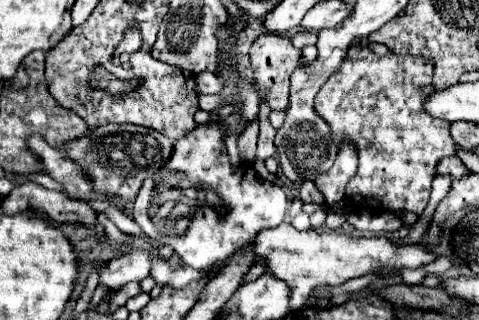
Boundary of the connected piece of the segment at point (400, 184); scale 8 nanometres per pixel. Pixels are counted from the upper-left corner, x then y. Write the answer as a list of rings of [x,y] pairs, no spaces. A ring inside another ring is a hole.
[[[352,44],[342,66],[320,88],[316,94],[316,112],[320,112],[322,120],[330,126],[336,148],[340,148],[344,142],[350,142],[358,150],[358,172],[346,186],[348,200],[354,206],[374,210],[410,210],[418,216],[422,214],[430,198],[436,164],[440,164],[444,156],[456,156],[460,150],[456,140],[450,136],[452,122],[428,116],[428,112],[424,112],[424,102],[430,92],[434,92],[432,60],[400,54],[378,56],[360,44]]]

